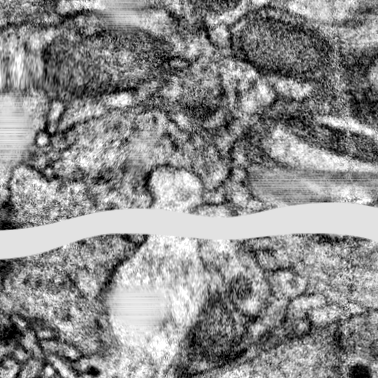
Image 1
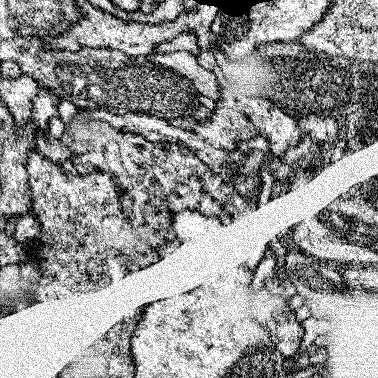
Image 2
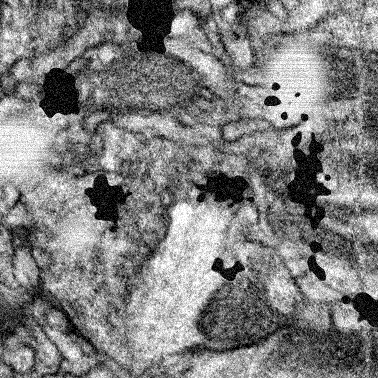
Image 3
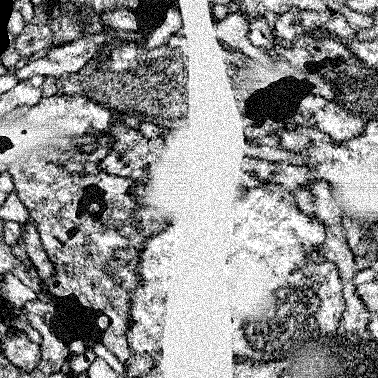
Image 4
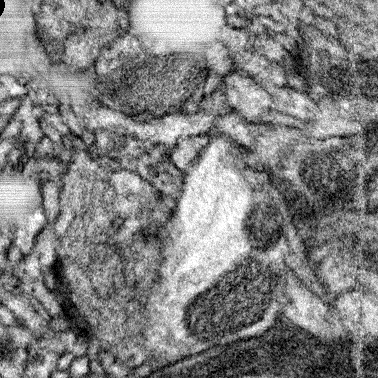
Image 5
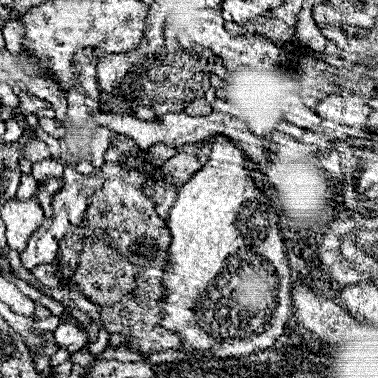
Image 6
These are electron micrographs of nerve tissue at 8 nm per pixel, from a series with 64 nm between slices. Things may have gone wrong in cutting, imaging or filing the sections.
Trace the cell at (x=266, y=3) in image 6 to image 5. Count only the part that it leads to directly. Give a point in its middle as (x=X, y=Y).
(x=244, y=2)

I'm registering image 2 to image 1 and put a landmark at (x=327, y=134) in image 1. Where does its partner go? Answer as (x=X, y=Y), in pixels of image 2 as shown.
(x=340, y=222)

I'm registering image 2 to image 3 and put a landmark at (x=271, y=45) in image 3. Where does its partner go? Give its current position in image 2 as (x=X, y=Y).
(x=257, y=54)

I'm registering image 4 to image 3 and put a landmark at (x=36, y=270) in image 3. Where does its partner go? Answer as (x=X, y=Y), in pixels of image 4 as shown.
(x=34, y=268)

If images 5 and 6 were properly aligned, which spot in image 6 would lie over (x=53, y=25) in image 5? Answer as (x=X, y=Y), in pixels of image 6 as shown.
(x=47, y=35)

